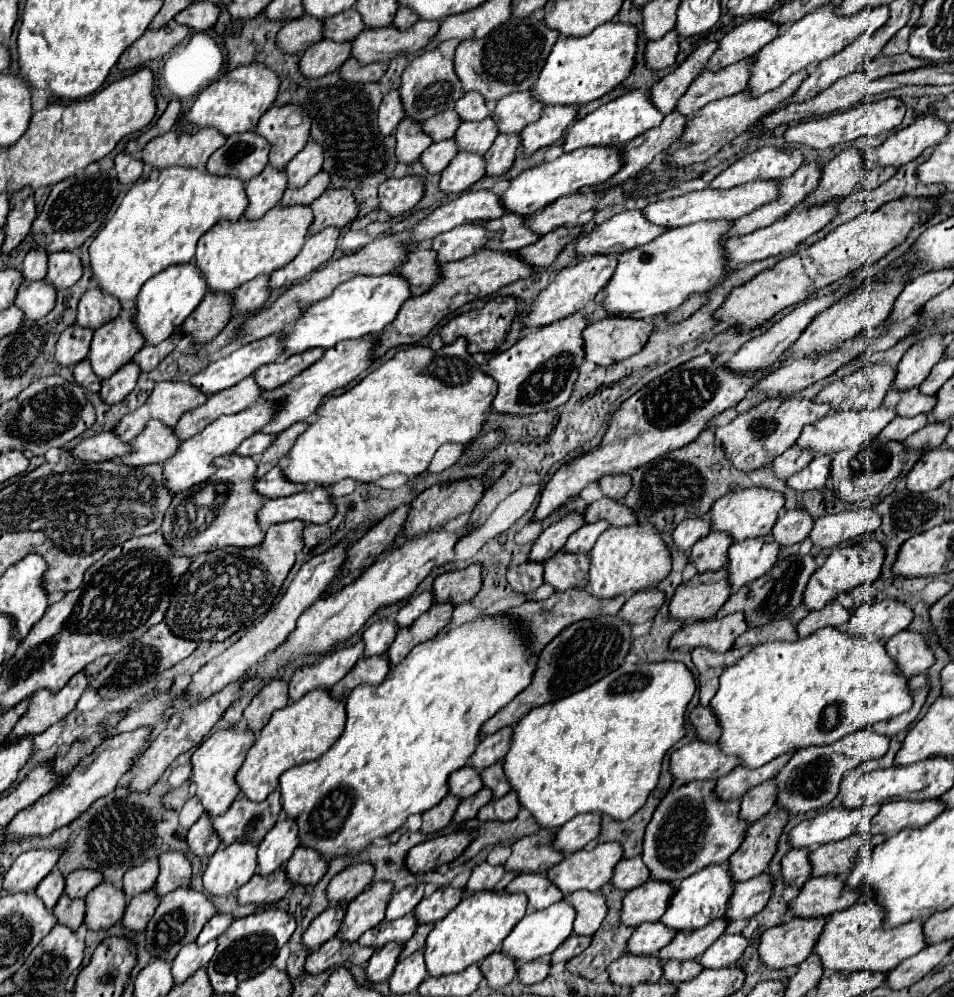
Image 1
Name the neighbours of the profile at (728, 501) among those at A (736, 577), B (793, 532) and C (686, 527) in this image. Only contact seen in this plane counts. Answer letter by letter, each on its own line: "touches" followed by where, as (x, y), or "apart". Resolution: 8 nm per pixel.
A: touches (752, 538)
B: touches (775, 521)
C: touches (708, 522)

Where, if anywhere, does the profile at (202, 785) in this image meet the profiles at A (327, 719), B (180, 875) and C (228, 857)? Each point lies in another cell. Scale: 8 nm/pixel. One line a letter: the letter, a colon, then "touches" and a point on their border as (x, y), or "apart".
A: touches (241, 766)
B: apart
C: apart

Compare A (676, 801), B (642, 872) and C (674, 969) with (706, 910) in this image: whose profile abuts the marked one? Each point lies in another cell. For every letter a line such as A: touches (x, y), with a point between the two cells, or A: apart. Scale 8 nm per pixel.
A: touches (699, 870)
B: apart
C: apart

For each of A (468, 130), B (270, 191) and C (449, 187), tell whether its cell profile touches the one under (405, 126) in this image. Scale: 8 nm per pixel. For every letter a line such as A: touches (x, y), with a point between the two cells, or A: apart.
A: apart
B: apart
C: apart

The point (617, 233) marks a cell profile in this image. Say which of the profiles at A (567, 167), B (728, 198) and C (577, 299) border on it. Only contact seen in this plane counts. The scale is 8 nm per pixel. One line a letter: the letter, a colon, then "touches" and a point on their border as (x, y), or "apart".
A: apart
B: touches (655, 223)
C: touches (599, 253)

